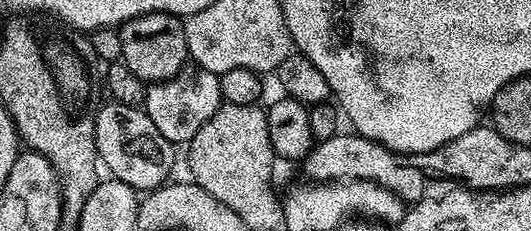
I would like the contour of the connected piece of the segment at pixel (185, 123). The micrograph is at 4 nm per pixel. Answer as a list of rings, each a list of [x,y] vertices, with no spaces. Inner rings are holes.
[[[188,64],[164,82],[152,82],[146,87],[143,95],[142,109],[146,110],[149,120],[153,120],[157,132],[165,136],[172,144],[190,144],[193,136],[217,112],[223,102],[223,93],[219,87],[219,75],[199,69],[194,64]]]

